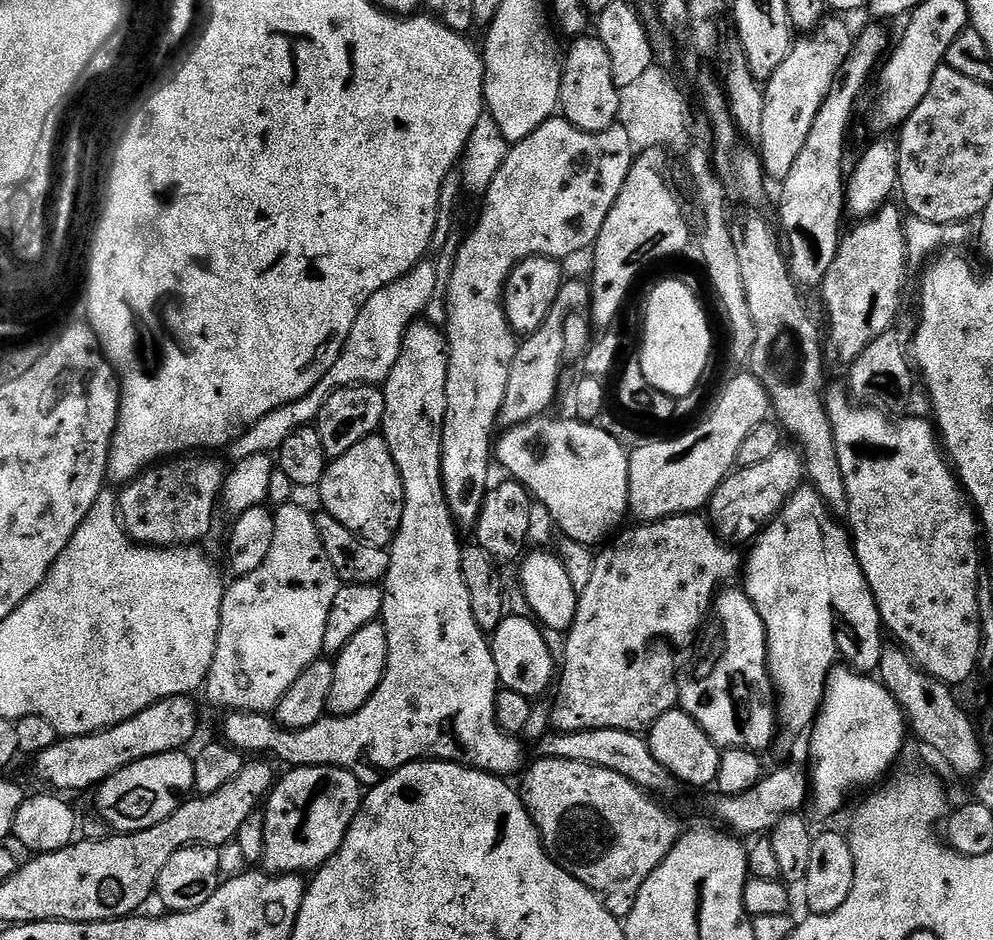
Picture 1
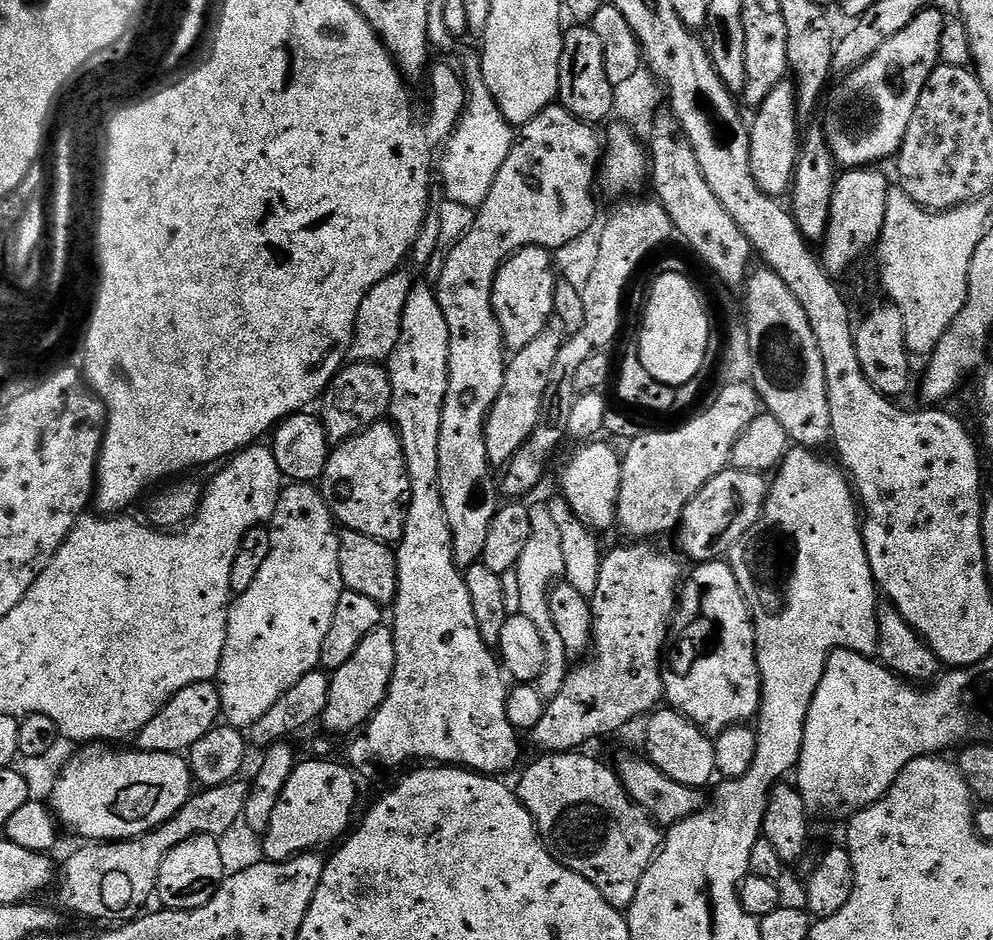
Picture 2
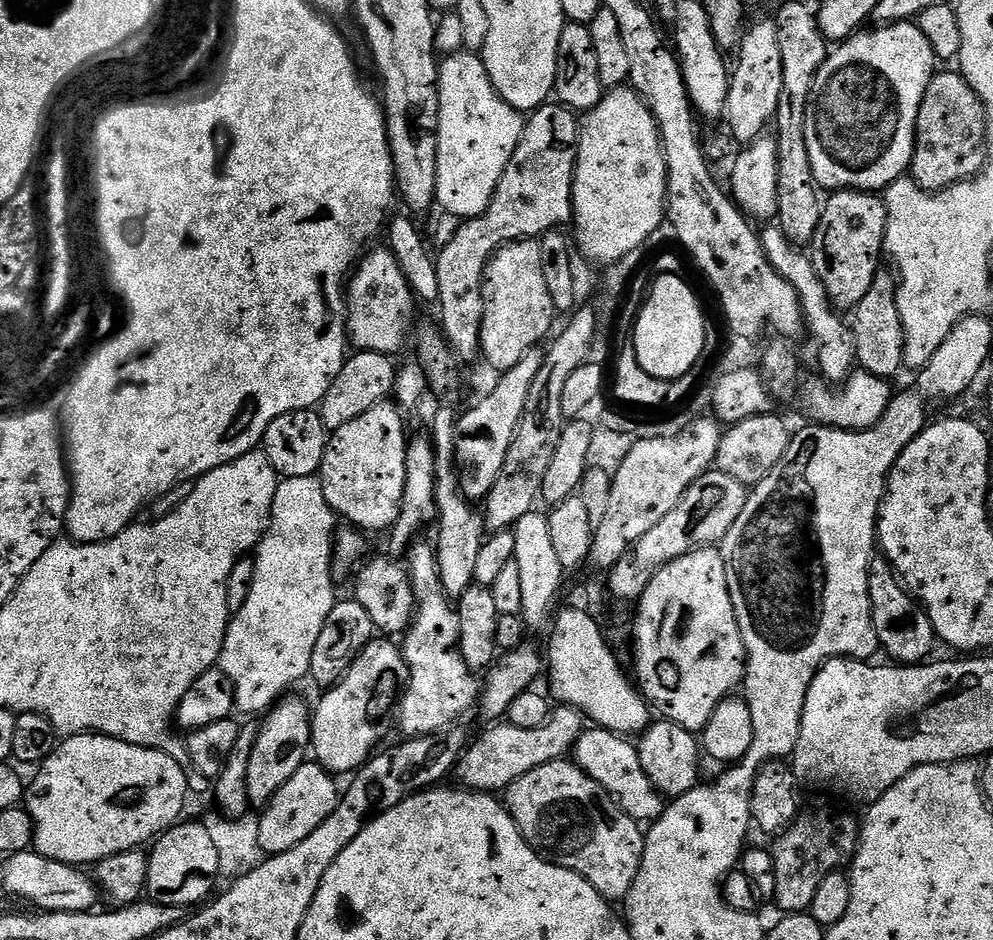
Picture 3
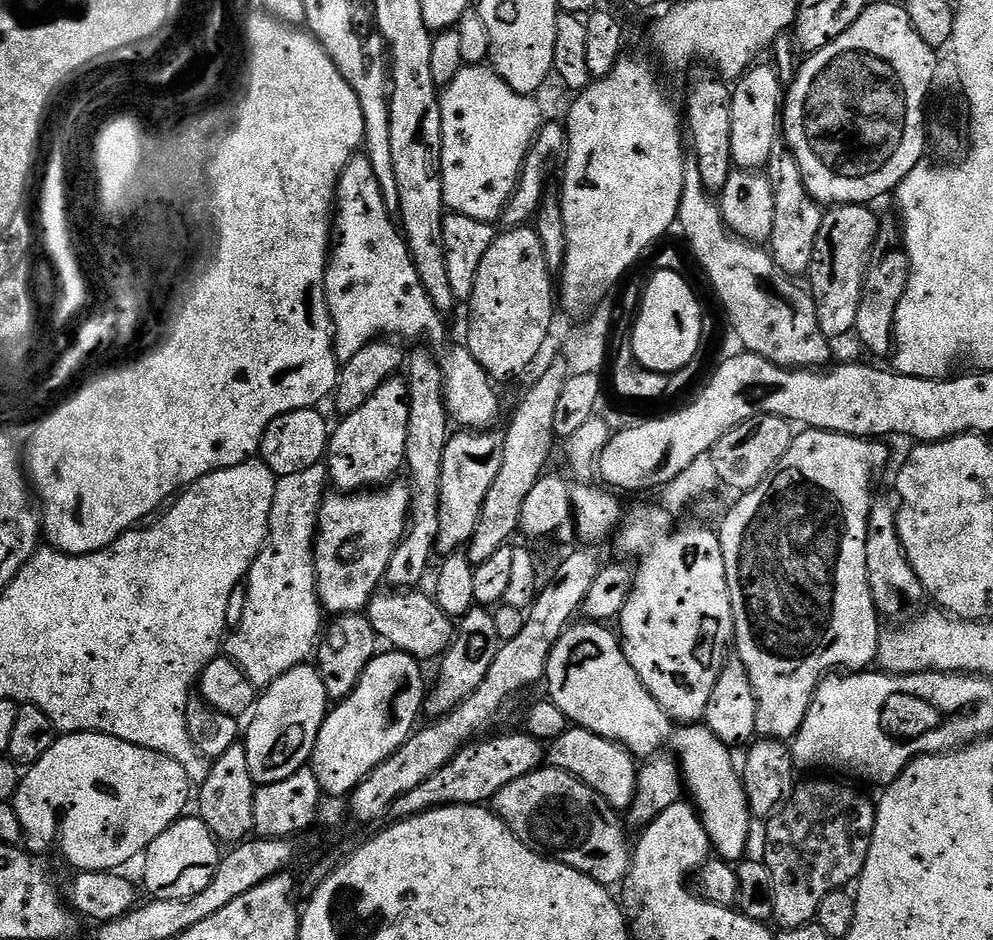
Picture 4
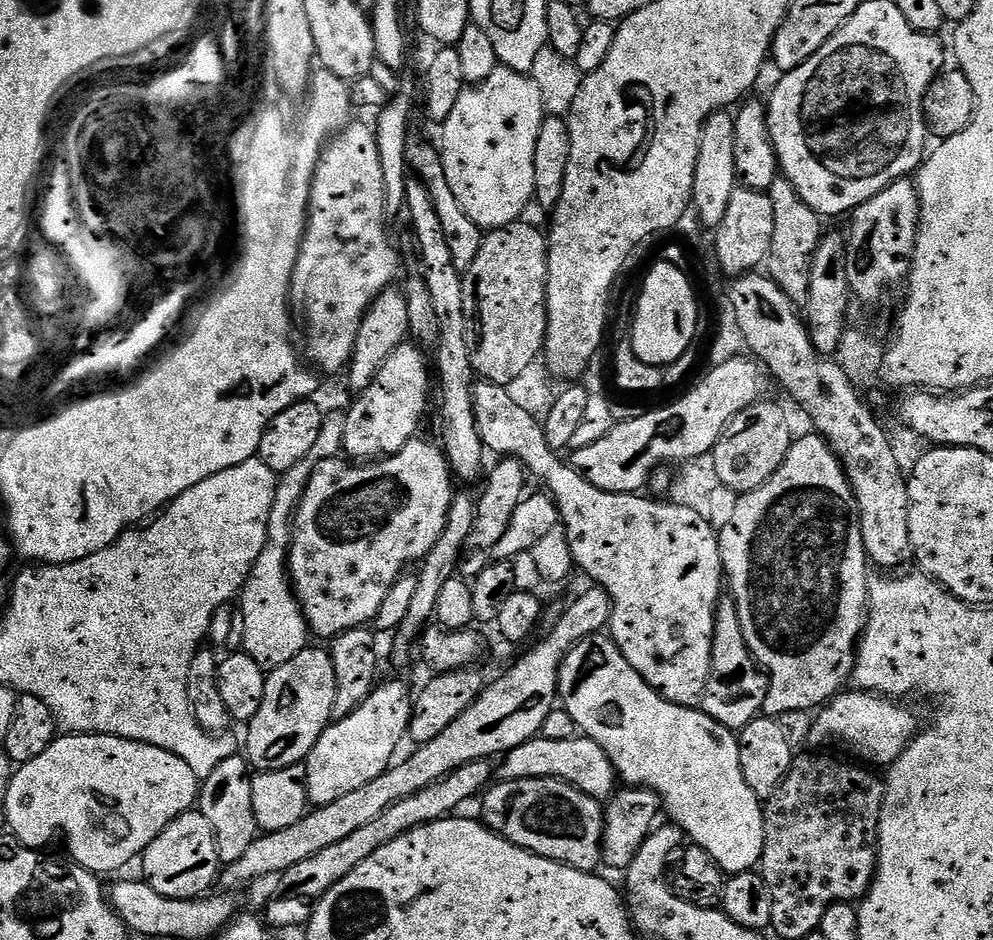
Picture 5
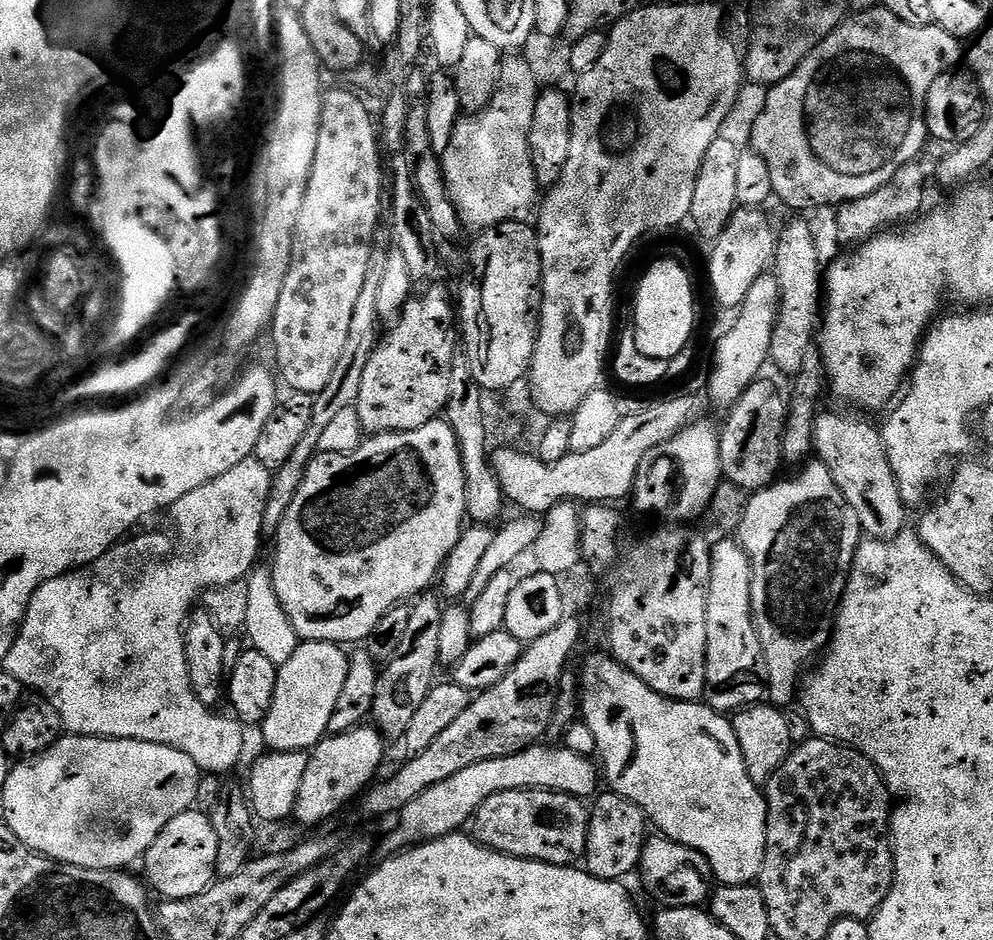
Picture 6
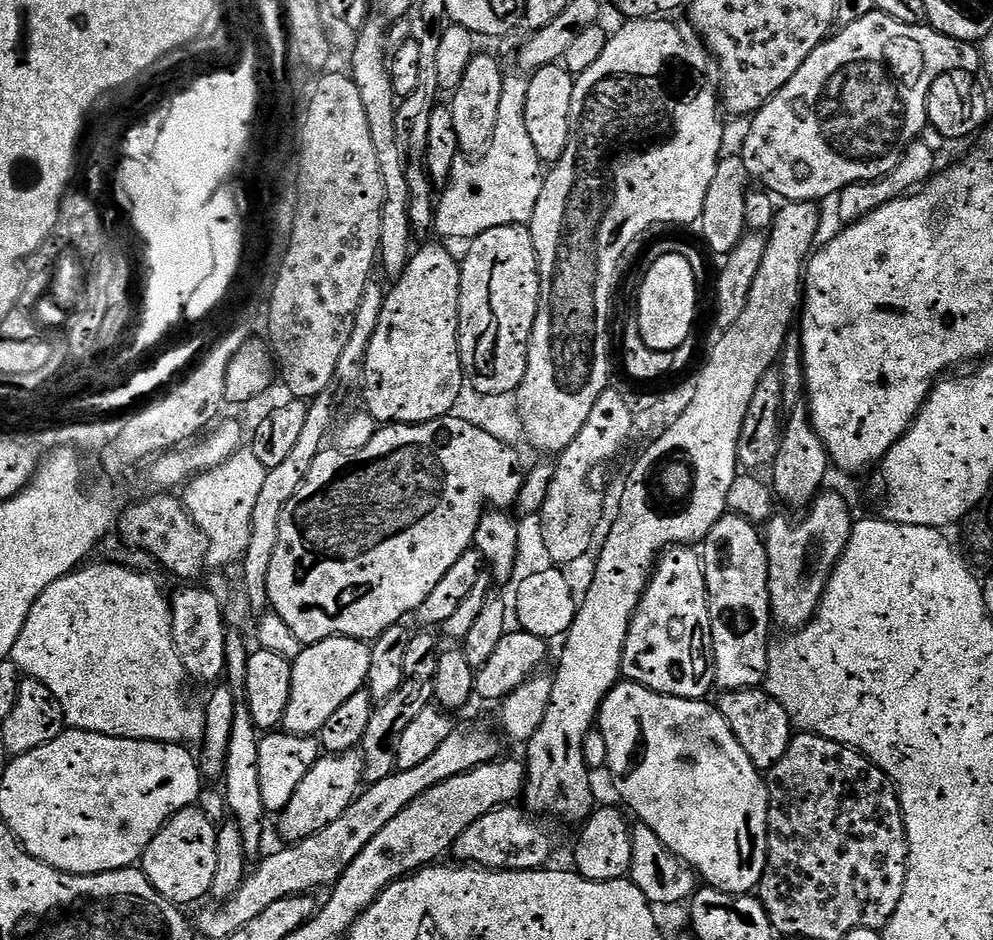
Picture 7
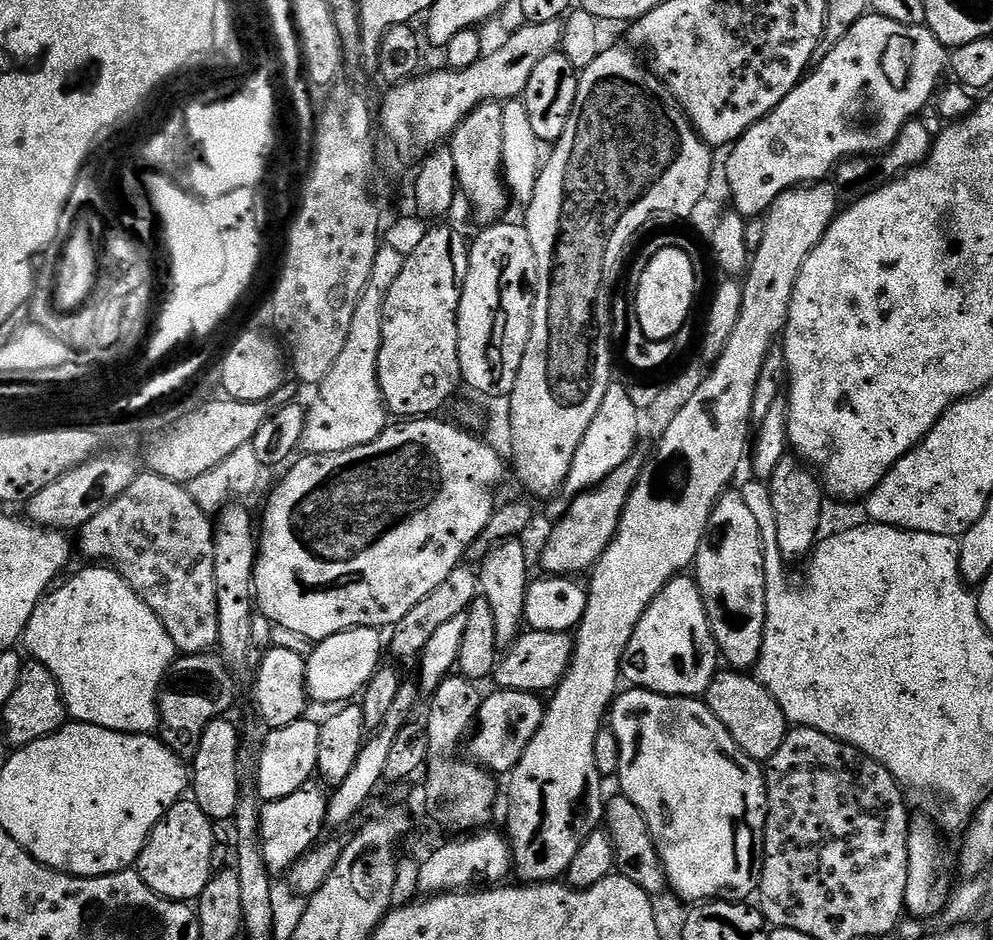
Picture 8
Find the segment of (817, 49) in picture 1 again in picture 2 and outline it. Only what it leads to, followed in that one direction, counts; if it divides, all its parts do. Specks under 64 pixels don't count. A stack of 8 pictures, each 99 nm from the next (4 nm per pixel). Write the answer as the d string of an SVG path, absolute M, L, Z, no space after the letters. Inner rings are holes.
M785 82L770 90L766 102L755 109L753 120L750 120L750 162L754 178L760 189L767 196L784 198L789 195L796 174L796 162L800 158L802 139L796 129L798 113L796 110L796 90L791 83Z

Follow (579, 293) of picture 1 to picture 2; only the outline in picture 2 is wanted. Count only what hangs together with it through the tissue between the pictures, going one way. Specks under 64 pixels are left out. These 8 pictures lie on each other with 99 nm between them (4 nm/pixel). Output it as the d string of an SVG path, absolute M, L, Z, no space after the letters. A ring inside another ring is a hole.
M552 322L542 330L542 334L538 334L538 338L522 346L522 350L511 353L504 369L502 390L484 423L489 465L507 465L530 438L530 434L534 434L534 426L538 426L538 418L542 414L546 386L550 386L550 370L554 370L554 358L558 358L558 350L564 345L565 339L564 327L559 322Z

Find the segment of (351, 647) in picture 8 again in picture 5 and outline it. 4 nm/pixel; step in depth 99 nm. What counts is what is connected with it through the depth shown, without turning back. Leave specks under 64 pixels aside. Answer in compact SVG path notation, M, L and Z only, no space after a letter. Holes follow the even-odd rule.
M315 646L303 648L290 662L271 669L267 673L266 694L262 694L262 706L258 706L258 714L247 721L248 752L246 759L256 772L273 772L286 770L295 764L304 764L310 750L318 742L318 738L333 723L334 694L336 693L336 675L331 651Z

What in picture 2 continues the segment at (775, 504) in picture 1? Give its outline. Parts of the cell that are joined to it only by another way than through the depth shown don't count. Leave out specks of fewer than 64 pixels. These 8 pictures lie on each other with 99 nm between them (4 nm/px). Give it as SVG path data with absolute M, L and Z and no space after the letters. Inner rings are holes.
M731 466L718 473L682 510L682 518L675 533L676 544L692 559L693 565L708 564L712 560L724 560L733 546L758 522L768 501L770 484L759 472L743 472Z

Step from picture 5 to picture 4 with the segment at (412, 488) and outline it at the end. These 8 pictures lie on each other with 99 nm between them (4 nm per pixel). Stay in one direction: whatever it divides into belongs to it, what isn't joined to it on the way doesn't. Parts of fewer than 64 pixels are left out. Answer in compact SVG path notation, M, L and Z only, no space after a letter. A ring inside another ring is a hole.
M389 483L379 490L349 493L336 490L325 495L316 523L316 589L325 613L332 612L333 617L363 613L372 597L381 591L388 575L390 558L404 538L412 506L409 485L396 483Z

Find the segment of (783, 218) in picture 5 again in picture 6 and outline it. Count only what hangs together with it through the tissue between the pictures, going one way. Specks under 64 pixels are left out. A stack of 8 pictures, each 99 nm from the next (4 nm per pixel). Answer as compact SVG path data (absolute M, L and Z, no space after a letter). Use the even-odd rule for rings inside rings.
M792 220L782 228L776 242L774 276L780 282L780 307L770 360L773 365L776 363L778 371L795 378L800 375L809 351L817 347L822 327L822 267L808 220Z

